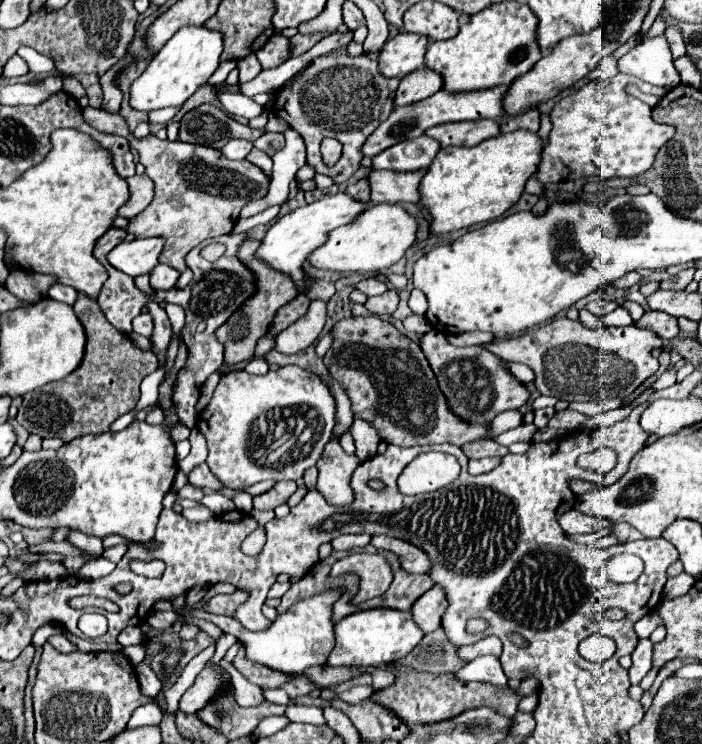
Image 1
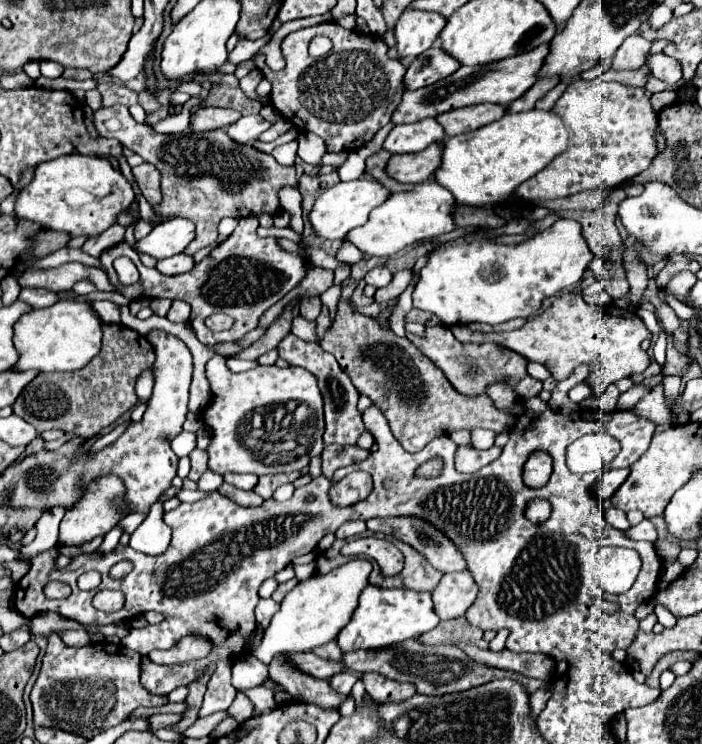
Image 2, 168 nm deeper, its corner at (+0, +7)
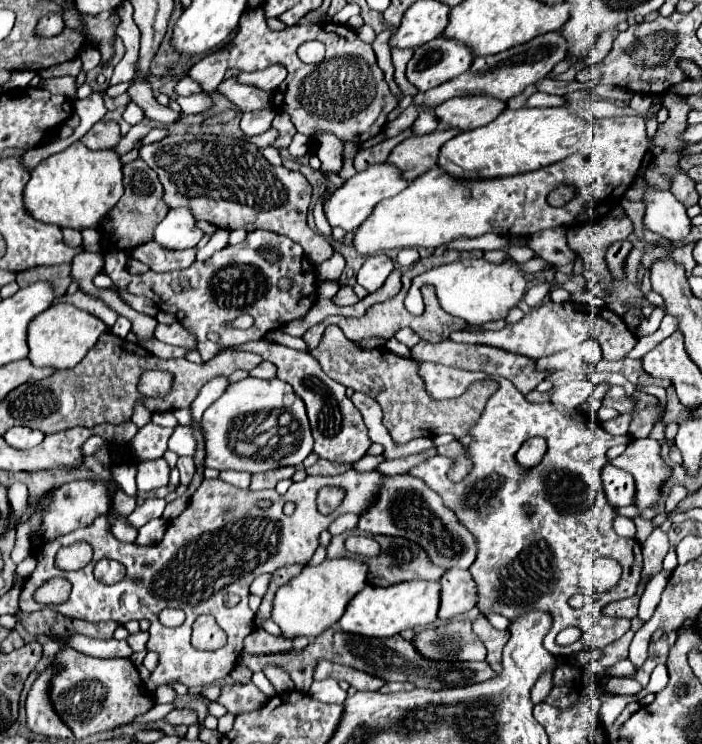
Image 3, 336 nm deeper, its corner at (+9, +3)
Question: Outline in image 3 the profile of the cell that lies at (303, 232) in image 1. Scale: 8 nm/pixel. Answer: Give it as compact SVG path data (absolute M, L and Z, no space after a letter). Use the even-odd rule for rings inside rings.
M388 163L370 165L366 171L356 173L352 179L348 179L342 187L338 187L332 193L332 197L326 203L324 215L326 215L326 219L328 219L328 223L332 227L342 227L344 231L354 231L354 229L358 229L366 221L366 217L372 213L372 209L374 209L374 205L378 201L388 199L388 197L394 197L400 191L404 191L406 187L408 187L408 181L404 181L400 177L398 169L390 167Z

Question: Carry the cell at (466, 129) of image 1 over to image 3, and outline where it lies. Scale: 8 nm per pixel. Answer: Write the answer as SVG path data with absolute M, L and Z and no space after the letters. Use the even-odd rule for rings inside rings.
M486 95L454 97L448 99L444 105L438 105L434 113L440 123L448 123L448 127L468 131L494 121L504 111L504 107L504 101Z

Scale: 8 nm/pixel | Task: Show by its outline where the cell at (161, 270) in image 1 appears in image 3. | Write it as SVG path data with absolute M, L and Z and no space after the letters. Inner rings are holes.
M150 241L146 245L140 245L134 251L134 257L140 259L142 263L146 263L152 271L158 273L168 273L168 271L176 271L176 269L184 269L190 267L196 261L196 251L194 249L186 249L186 251L170 251L160 247L158 243Z

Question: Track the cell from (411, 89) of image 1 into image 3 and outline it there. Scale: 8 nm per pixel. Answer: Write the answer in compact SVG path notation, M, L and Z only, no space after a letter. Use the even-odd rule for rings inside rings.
M438 37L414 51L408 61L406 77L418 91L428 91L464 73L472 59L472 51L466 49L466 45L454 39Z

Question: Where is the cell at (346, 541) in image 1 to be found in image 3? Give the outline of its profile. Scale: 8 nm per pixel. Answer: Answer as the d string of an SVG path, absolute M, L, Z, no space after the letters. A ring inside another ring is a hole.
M352 513L340 515L340 517L328 527L328 531L330 531L332 535L340 535L340 533L344 533L344 531L356 529L356 523L358 523L358 515L352 515Z

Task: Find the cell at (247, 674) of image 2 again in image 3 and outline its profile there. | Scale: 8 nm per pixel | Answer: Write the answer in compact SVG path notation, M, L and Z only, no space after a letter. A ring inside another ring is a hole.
M156 703L150 711L146 711L146 713L142 713L142 717L136 717L132 723L136 723L136 725L144 725L144 723L150 723L150 721L158 721L158 719L164 719L170 711L174 709L174 703L166 703L166 705L160 705L160 703Z

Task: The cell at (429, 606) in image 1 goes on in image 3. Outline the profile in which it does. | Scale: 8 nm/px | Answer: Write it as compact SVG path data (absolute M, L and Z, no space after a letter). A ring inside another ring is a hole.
M450 569L440 579L442 601L438 619L448 621L470 611L476 605L476 583L472 575L464 569Z

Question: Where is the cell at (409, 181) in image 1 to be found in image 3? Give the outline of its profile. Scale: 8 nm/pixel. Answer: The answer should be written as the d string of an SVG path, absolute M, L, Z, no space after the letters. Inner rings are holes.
M444 129L428 133L424 137L404 139L398 147L392 149L388 163L394 165L402 177L406 177L406 181L414 181L416 177L430 171L432 165L436 165L440 147L458 133L458 129Z

